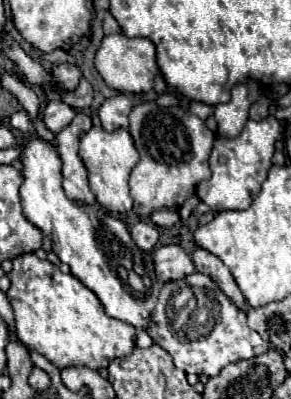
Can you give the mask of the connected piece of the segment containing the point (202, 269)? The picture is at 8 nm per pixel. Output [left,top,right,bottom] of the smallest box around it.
[191,247,247,309]

